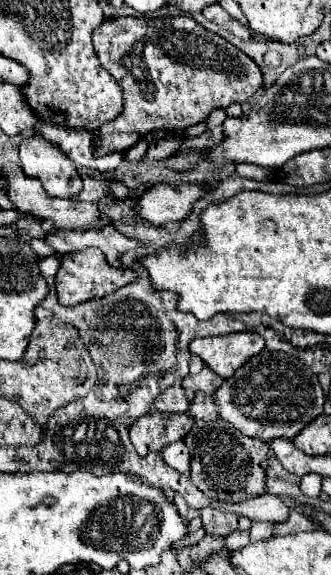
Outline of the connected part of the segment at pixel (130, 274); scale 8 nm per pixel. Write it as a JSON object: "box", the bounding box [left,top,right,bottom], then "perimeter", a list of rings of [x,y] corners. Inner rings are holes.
{"box":[55,248,137,306],"perimeter":[[[87,248],[87,250],[71,252],[71,254],[63,256],[61,268],[55,276],[55,286],[57,286],[59,302],[63,306],[75,306],[75,304],[83,304],[87,300],[95,300],[99,296],[107,296],[107,294],[115,292],[117,288],[121,288],[123,284],[129,284],[135,278],[137,278],[137,274],[133,270],[119,270],[119,268],[109,266],[105,254],[99,248]]]}

